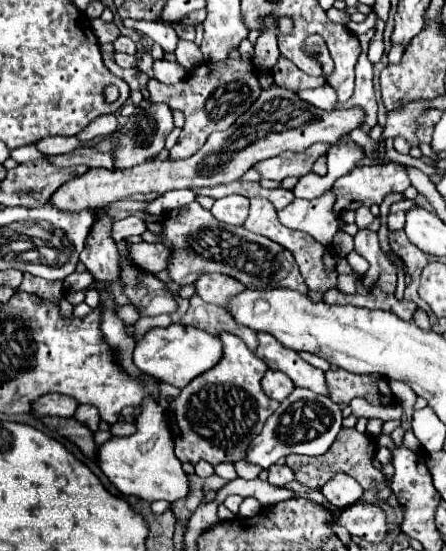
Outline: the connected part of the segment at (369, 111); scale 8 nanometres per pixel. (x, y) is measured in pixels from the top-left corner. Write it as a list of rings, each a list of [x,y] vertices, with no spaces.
[[[375,28],[359,36],[361,56],[355,66],[355,92],[345,104],[337,104],[337,108],[363,108],[365,120],[359,126],[365,134],[377,124],[377,102],[373,94],[373,64],[367,60],[367,48],[371,38],[375,36]]]

